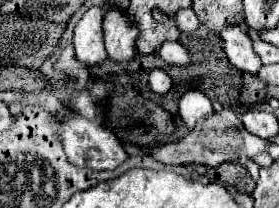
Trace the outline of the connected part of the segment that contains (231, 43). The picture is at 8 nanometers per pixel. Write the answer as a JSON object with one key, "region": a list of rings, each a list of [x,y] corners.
{"region":[[[242,24],[224,28],[220,36],[224,40],[224,50],[226,50],[230,64],[234,64],[238,70],[248,72],[248,74],[256,74],[260,70],[262,66],[260,56],[252,50],[252,40],[246,34]]]}

